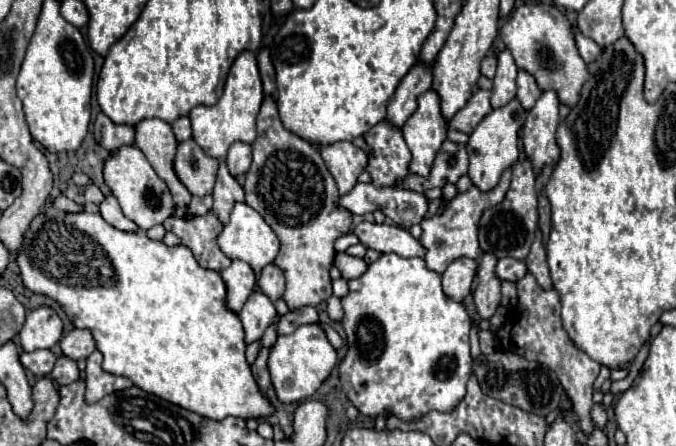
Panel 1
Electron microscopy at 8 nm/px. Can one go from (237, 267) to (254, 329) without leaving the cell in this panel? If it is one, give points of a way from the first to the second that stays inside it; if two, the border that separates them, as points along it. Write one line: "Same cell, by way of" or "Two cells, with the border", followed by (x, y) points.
Two cells, with the border (238, 313), (243, 309), (245, 302), (249, 299), (249, 296), (257, 288)

